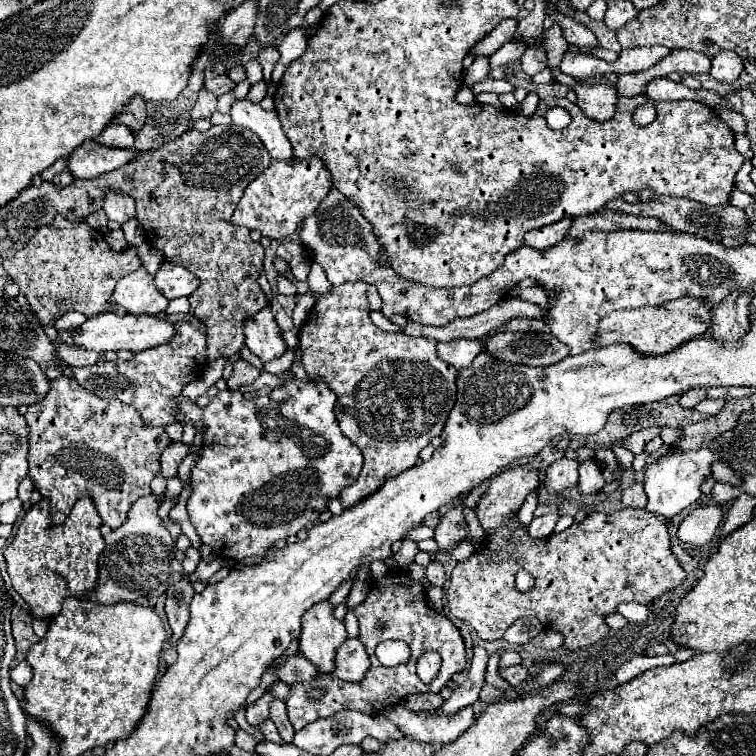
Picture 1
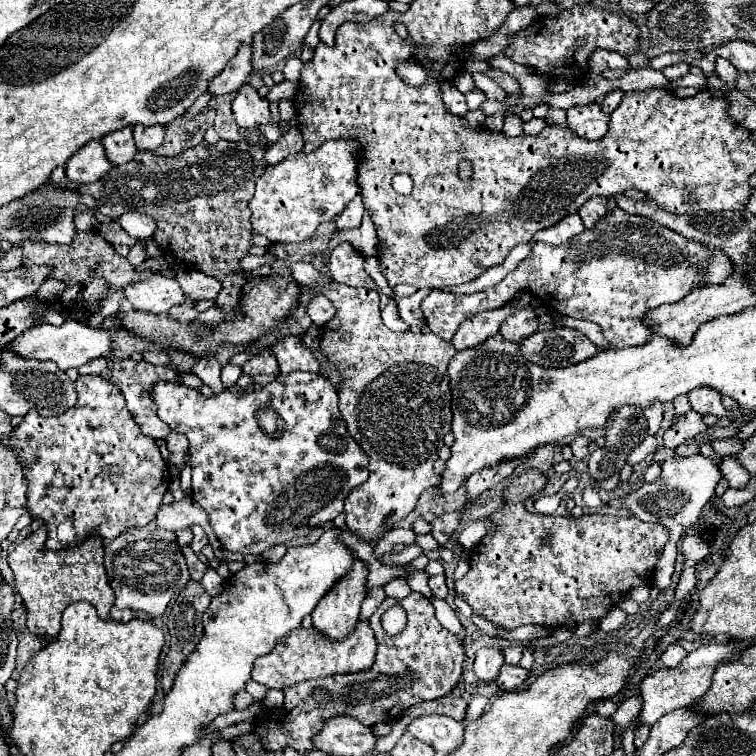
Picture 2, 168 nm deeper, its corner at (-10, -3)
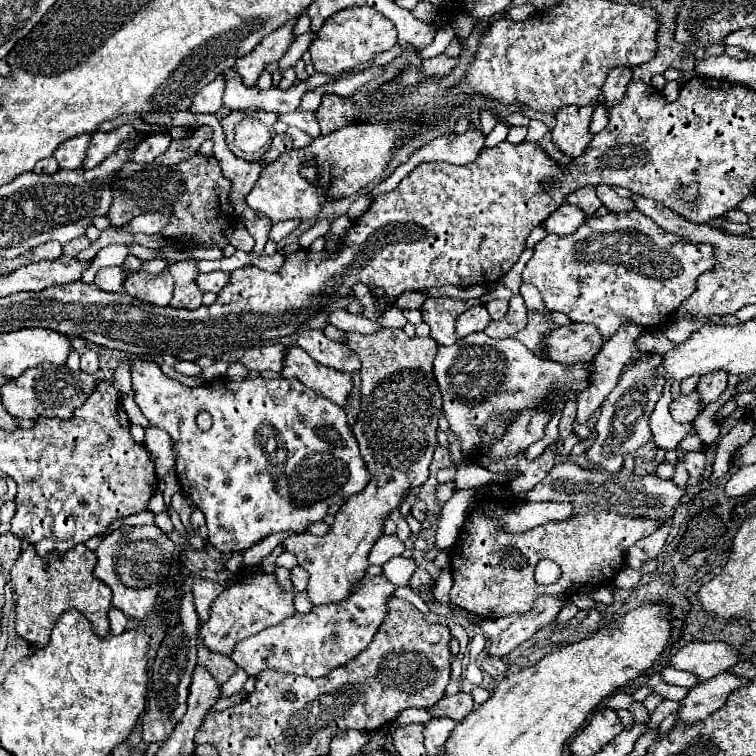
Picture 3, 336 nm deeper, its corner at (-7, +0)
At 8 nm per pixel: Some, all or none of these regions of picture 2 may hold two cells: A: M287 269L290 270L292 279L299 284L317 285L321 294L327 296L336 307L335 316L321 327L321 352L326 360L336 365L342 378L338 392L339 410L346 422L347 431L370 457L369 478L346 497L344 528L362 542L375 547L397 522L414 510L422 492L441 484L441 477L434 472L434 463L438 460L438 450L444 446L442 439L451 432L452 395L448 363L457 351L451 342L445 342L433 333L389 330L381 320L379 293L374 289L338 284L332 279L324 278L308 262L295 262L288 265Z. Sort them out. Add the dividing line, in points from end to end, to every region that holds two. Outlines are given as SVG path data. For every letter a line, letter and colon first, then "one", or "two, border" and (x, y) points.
A: one

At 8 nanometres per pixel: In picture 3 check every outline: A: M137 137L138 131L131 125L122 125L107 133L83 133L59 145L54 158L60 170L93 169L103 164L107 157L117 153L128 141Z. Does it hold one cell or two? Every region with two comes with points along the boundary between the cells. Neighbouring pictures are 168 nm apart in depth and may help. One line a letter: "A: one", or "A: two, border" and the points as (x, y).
A: two, border (91, 134), (86, 151), (83, 167)

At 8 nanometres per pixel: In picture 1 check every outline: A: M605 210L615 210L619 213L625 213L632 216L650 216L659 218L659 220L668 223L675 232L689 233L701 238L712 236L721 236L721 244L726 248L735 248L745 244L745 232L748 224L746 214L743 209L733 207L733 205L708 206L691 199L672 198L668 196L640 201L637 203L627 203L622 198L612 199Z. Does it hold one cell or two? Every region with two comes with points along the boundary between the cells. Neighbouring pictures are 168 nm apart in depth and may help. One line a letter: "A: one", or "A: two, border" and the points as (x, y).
A: one

